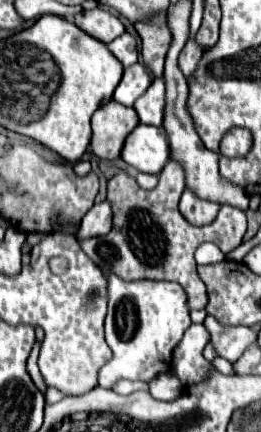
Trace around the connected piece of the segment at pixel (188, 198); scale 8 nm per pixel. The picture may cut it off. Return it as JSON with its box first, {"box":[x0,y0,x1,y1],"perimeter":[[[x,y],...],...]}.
{"box":[179,191,217,225],"perimeter":[[[185,191],[179,203],[179,211],[181,215],[193,223],[193,225],[209,225],[215,217],[217,217],[217,205],[203,201],[199,197],[195,197],[191,191]]]}

